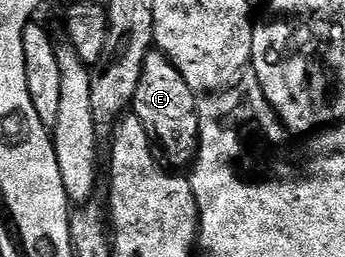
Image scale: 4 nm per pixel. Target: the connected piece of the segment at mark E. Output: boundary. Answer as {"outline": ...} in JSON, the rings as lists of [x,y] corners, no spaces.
{"outline":[[[152,48],[145,56],[145,64],[141,64],[141,80],[137,80],[133,112],[137,120],[145,124],[145,132],[152,147],[158,151],[168,167],[190,167],[194,163],[195,153],[199,150],[197,95],[189,88],[189,84],[185,84],[185,76],[177,72],[175,65],[158,48]]]}

